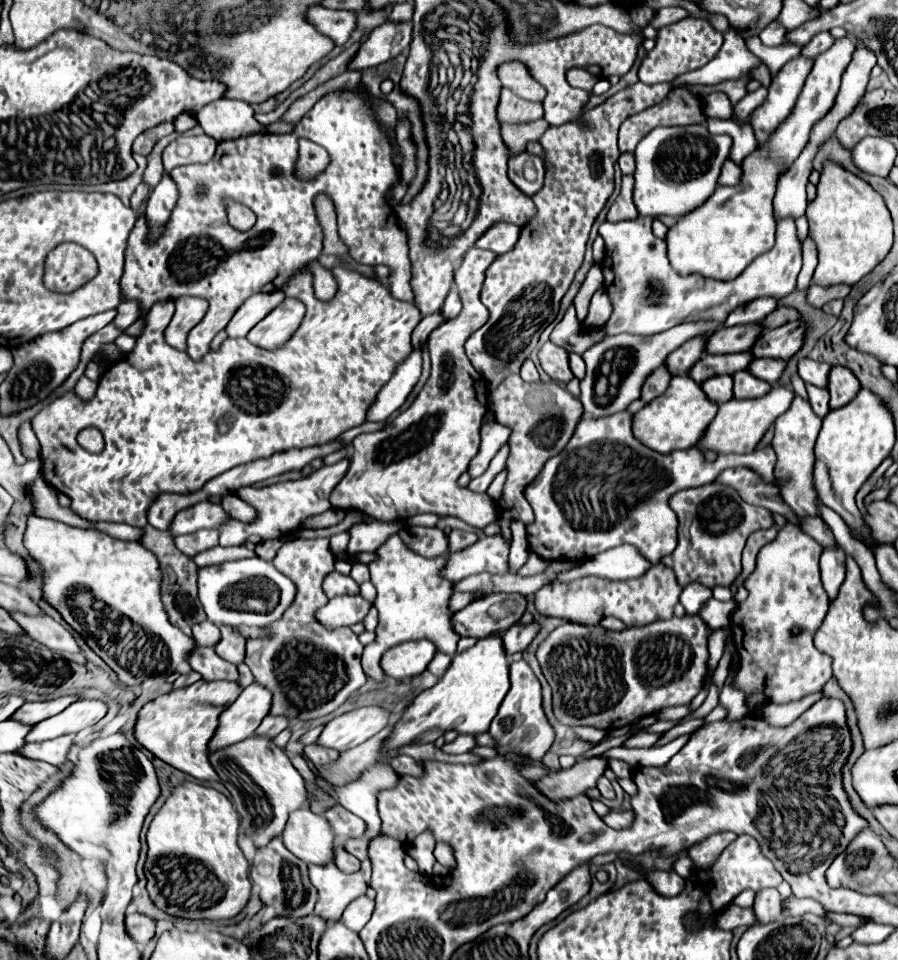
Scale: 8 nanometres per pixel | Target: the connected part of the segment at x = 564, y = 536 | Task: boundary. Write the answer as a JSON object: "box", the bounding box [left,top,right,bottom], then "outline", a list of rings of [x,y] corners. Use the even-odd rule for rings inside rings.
{"box":[526,412,776,566],"outline":[[[620,412],[608,416],[606,420],[582,418],[568,446],[544,464],[542,472],[538,474],[538,480],[534,480],[534,484],[530,484],[528,488],[528,502],[532,504],[536,516],[534,522],[526,526],[528,546],[534,554],[538,554],[544,560],[584,560],[604,550],[616,548],[620,544],[630,544],[654,566],[676,548],[678,518],[668,504],[668,500],[676,492],[684,488],[710,484],[718,478],[718,474],[724,468],[732,466],[754,468],[766,482],[774,484],[774,460],[776,456],[772,446],[758,448],[750,454],[718,454],[714,462],[704,460],[704,452],[700,448],[658,454],[634,438],[630,412]]]}

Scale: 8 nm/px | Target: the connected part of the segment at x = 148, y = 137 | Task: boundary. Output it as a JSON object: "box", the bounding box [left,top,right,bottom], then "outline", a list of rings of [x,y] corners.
{"box":[134,122,174,156],"outline":[[[170,122],[160,124],[160,126],[156,126],[156,128],[150,128],[150,130],[142,132],[142,134],[134,140],[134,152],[142,154],[142,156],[148,156],[150,150],[154,148],[154,144],[156,144],[160,138],[168,136],[170,132],[174,132],[174,124],[170,124]]]}

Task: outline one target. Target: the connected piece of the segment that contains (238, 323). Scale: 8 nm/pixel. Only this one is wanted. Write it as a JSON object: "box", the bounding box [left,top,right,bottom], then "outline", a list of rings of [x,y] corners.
{"box":[226,290,286,338],"outline":[[[282,290],[274,292],[258,292],[250,296],[234,314],[230,324],[226,326],[226,332],[230,338],[244,338],[262,318],[266,318],[282,300],[286,294]]]}

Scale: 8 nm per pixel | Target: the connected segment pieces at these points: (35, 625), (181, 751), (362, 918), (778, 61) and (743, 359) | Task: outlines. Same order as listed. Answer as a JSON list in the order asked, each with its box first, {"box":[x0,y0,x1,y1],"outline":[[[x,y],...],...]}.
[{"box":[10,612,80,654],"outline":[[[10,612],[10,616],[22,626],[22,630],[26,630],[26,634],[32,640],[36,640],[36,642],[40,642],[52,650],[64,650],[64,652],[76,652],[76,654],[80,652],[72,634],[68,630],[64,630],[58,622],[54,622],[50,616],[46,616],[46,614],[42,614],[42,616],[40,614],[36,614],[36,616],[28,614],[26,616],[24,612],[22,614]]]},{"box":[136,680,240,782],"outline":[[[198,680],[188,688],[172,690],[152,702],[148,702],[136,722],[136,740],[150,750],[154,756],[164,760],[166,764],[194,776],[202,782],[220,782],[220,776],[210,764],[208,742],[212,740],[218,728],[218,716],[224,708],[228,708],[240,694],[238,682],[206,682]]]},{"box":[340,896,374,932],"outline":[[[358,896],[354,902],[350,902],[346,906],[340,922],[344,926],[348,926],[348,930],[352,930],[352,932],[360,932],[368,924],[372,910],[374,910],[374,900],[370,900],[368,896]]]},{"box":[746,36,802,76],"outline":[[[758,36],[748,38],[746,46],[750,48],[750,52],[754,56],[758,56],[770,68],[772,76],[774,76],[774,72],[778,72],[778,68],[782,68],[788,60],[792,60],[794,56],[798,56],[800,50],[802,50],[800,44],[792,44],[792,42],[784,42],[784,44],[776,46],[776,48],[766,48],[766,46],[762,46],[762,42],[760,42]]]},{"box":[688,352,754,382],"outline":[[[750,352],[704,354],[704,358],[698,360],[698,364],[694,364],[694,368],[688,374],[696,382],[704,382],[704,380],[708,380],[712,376],[718,376],[718,374],[732,376],[738,370],[746,370],[752,360],[754,360],[754,356]]]}]

